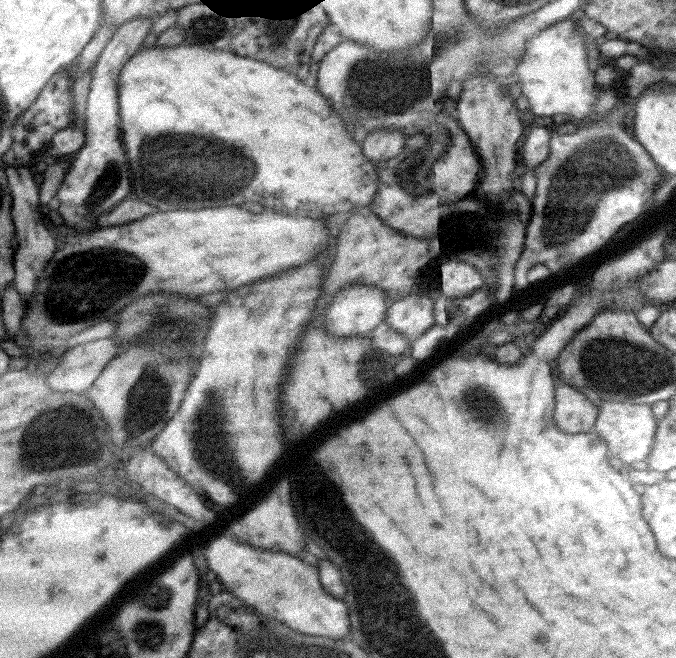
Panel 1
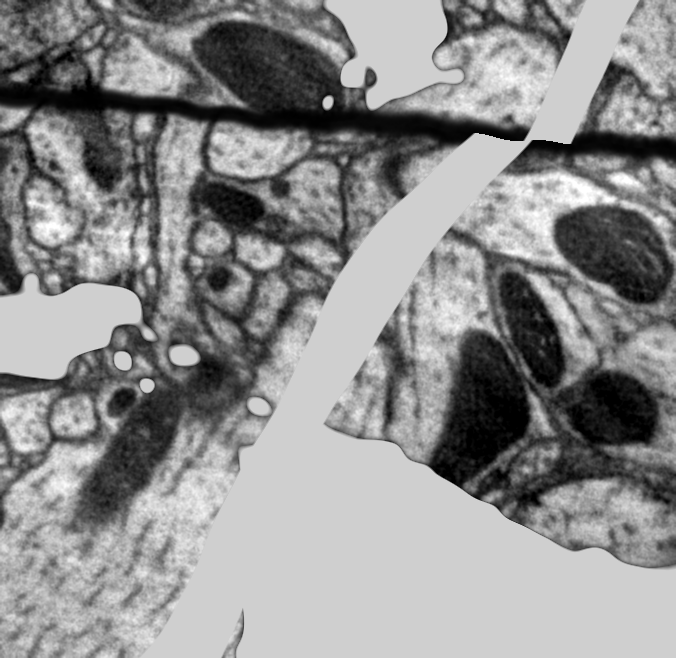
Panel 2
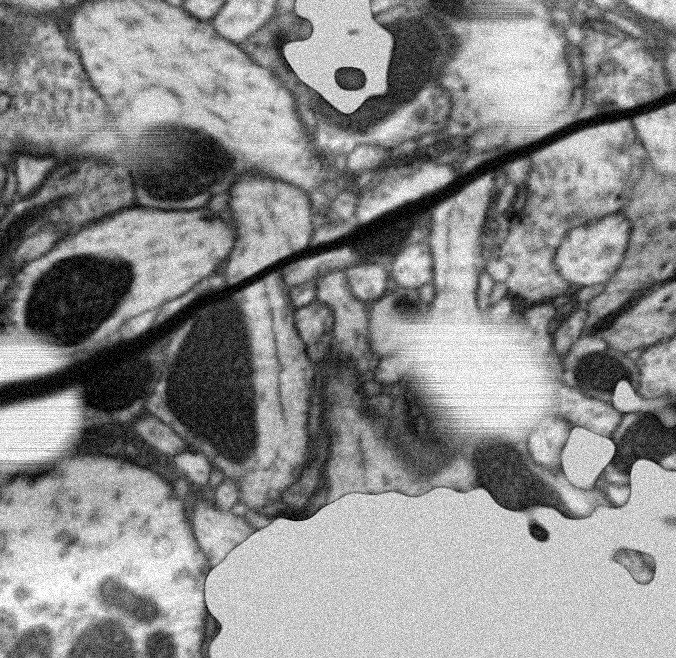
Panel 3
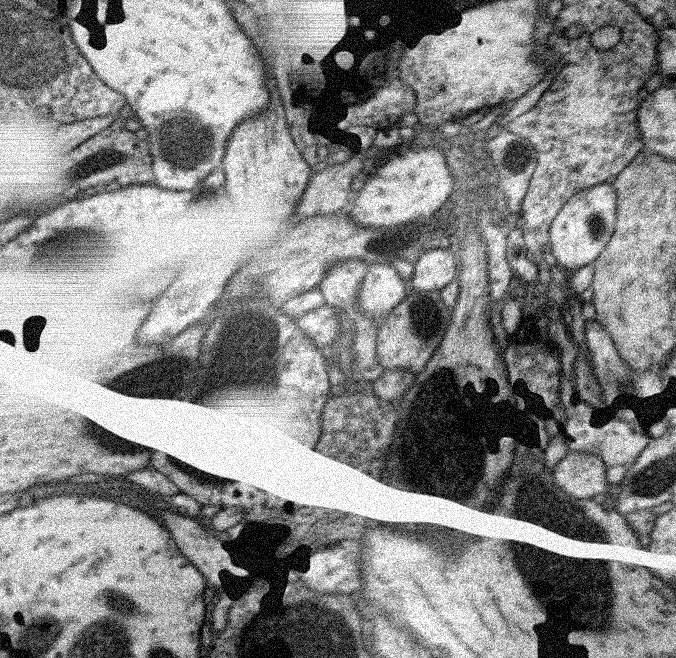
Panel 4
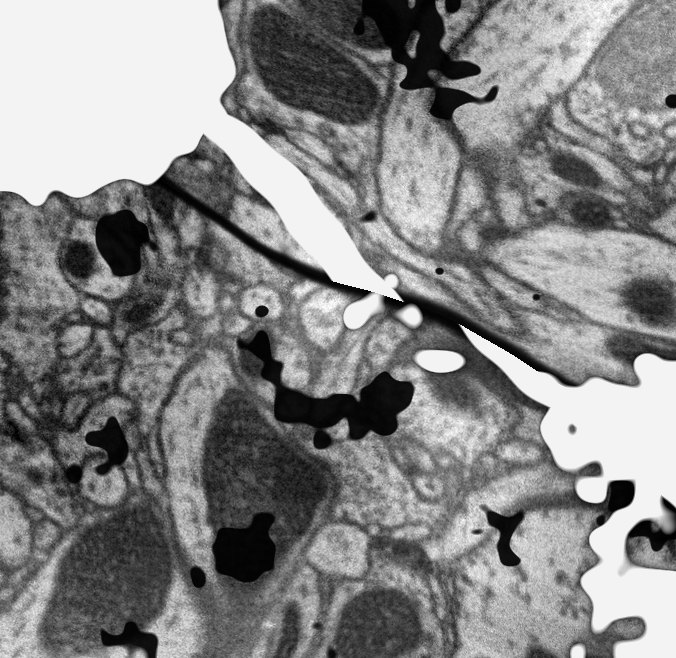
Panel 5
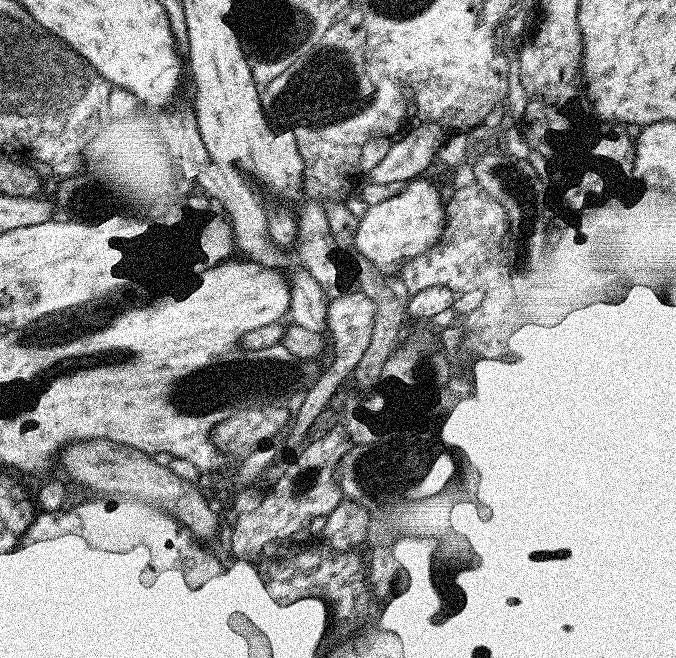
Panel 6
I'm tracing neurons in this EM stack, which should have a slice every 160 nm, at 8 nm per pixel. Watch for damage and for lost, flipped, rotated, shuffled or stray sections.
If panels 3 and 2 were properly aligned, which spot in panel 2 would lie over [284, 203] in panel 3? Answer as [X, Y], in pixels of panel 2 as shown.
[381, 148]

